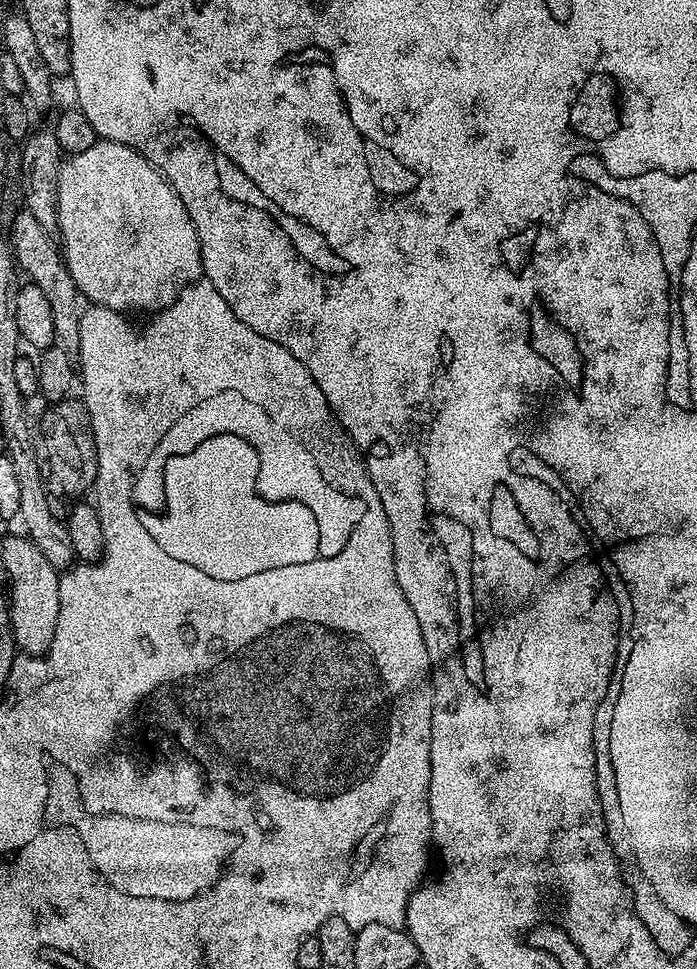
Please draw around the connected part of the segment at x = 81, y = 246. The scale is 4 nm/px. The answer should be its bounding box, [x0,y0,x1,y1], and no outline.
[56,139,204,314]

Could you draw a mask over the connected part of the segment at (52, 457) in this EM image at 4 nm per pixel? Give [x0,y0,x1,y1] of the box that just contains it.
[42,398,98,498]

